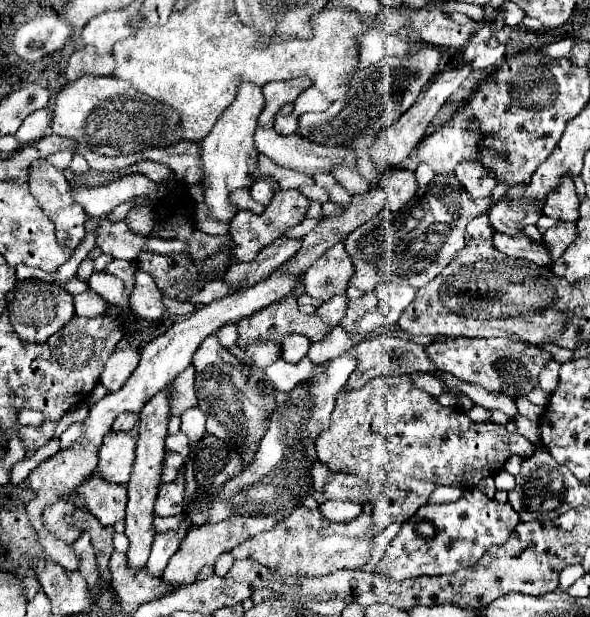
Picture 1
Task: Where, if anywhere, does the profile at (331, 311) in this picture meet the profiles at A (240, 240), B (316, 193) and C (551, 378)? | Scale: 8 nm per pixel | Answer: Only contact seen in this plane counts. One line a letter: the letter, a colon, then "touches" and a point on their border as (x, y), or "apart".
A: apart
B: apart
C: apart

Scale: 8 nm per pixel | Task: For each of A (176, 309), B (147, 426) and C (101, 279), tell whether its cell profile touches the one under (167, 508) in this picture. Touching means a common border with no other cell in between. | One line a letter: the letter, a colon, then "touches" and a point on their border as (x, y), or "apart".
A: apart
B: touches (155, 500)
C: apart

